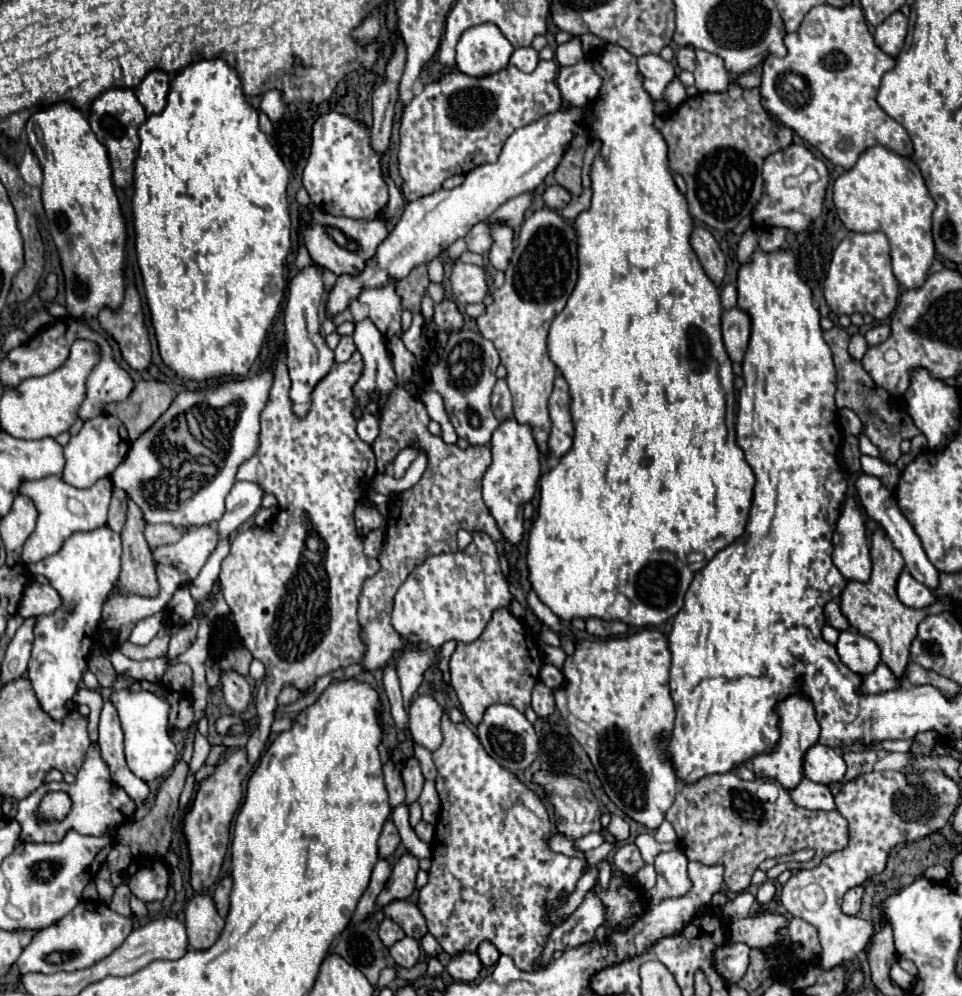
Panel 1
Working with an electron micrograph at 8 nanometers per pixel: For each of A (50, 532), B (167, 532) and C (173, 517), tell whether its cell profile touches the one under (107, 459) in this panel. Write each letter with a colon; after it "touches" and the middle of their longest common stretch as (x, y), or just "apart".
A: touches (82, 487)
B: apart
C: touches (121, 461)

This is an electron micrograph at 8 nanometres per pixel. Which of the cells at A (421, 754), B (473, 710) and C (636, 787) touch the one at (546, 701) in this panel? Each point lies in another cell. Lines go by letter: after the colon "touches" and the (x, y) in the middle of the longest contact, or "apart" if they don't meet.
A: apart
B: touches (532, 692)
C: touches (554, 700)

